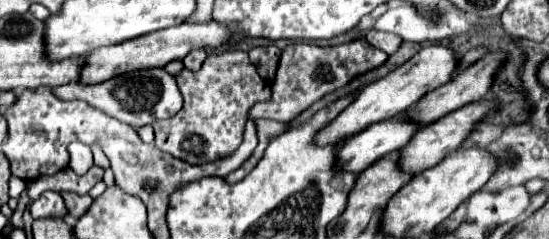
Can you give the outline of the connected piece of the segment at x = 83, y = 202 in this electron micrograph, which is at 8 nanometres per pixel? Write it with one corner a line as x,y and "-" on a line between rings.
63,191
61,197
65,199
65,205
67,205
69,215
71,215
73,219
79,219
79,217
85,213
85,209
89,209
89,205
93,203
93,199
91,199
89,195
77,195
77,193
67,193
67,191

